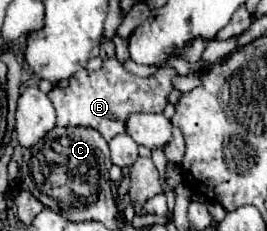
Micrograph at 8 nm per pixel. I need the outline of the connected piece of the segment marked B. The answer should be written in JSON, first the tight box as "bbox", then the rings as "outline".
{"bbox":[48,58,174,140],"outline":[[[116,58],[104,60],[100,70],[78,70],[68,88],[54,88],[48,96],[58,114],[58,126],[88,126],[98,130],[106,140],[126,132],[126,116],[130,112],[162,112],[166,108],[166,96],[172,90],[174,68],[158,68],[150,78],[138,78],[130,74]]]}

